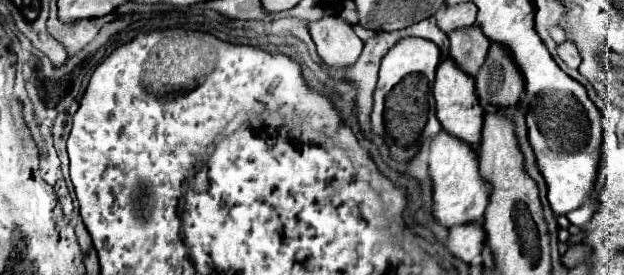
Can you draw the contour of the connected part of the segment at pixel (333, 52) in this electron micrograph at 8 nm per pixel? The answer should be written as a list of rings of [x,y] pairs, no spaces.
[[[323,16],[309,26],[319,56],[329,66],[351,66],[363,48],[351,22],[341,16]]]

